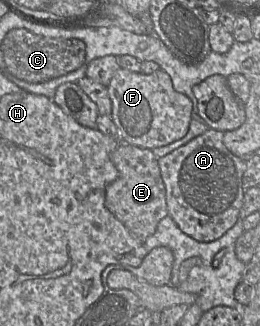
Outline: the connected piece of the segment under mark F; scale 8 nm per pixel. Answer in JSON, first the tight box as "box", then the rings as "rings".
{"box":[109,68,192,149],"rings":[[[120,68],[109,85],[112,102],[111,119],[123,142],[146,149],[168,145],[183,138],[192,120],[192,102],[177,92],[168,73],[159,69],[151,74]]]}

